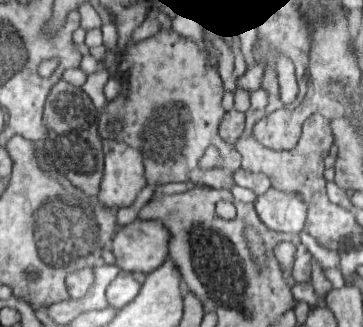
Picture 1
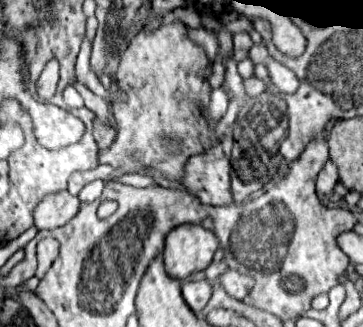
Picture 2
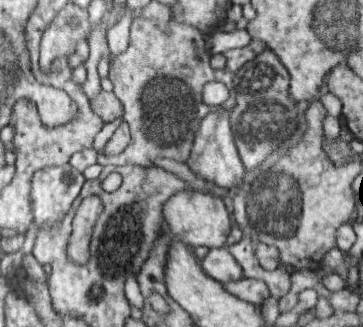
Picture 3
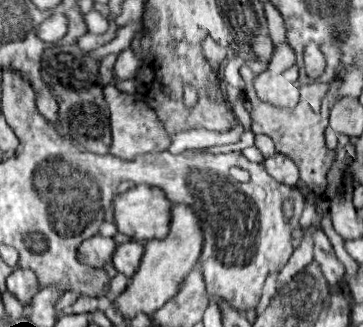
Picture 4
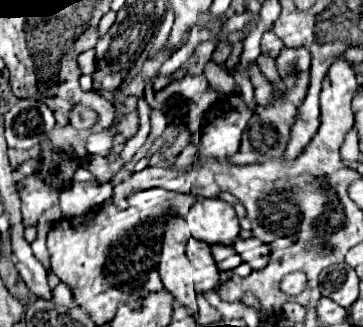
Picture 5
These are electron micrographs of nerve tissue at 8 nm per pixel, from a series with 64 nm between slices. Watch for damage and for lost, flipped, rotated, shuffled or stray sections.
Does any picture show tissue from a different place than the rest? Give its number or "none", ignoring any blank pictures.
none

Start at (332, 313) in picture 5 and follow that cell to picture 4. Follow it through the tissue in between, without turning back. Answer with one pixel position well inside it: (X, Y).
(41, 311)

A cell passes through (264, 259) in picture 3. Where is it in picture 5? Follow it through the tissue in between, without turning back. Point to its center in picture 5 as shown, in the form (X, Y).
(255, 253)

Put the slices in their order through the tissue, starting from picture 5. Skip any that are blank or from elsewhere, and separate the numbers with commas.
5, 4, 2, 1, 3

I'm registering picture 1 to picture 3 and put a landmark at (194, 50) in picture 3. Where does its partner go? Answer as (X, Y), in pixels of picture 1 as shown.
(134, 74)

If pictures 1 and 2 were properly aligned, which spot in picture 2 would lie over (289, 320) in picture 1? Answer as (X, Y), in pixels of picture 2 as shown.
(34, 312)

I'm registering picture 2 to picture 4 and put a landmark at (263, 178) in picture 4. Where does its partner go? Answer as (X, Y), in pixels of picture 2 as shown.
(82, 219)

